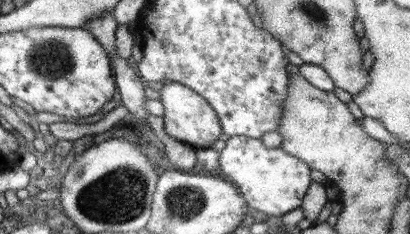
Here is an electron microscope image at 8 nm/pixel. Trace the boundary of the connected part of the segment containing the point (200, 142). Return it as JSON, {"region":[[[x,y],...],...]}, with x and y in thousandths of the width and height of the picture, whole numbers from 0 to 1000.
{"region":[[[424,350],[383,368],[383,389],[398,449],[398,547],[417,590],[456,615],[473,645],[510,632],[529,594],[541,590],[539,534],[524,474],[478,393]]]}

